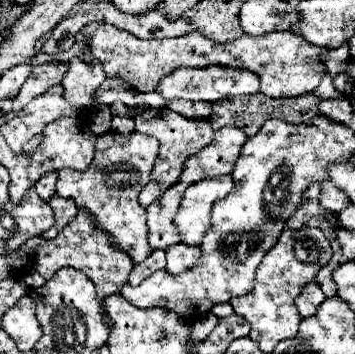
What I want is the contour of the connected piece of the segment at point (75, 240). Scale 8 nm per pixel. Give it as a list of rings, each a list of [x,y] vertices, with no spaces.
[[[79,211],[77,217],[53,239],[41,245],[35,253],[35,271],[41,273],[45,279],[51,279],[61,267],[71,267],[83,271],[97,287],[97,299],[103,305],[105,297],[121,293],[121,287],[125,285],[125,279],[129,277],[129,271],[133,269],[133,261],[129,255],[125,255],[119,249],[113,249],[107,235],[97,231],[91,225],[93,217],[87,211]]]

